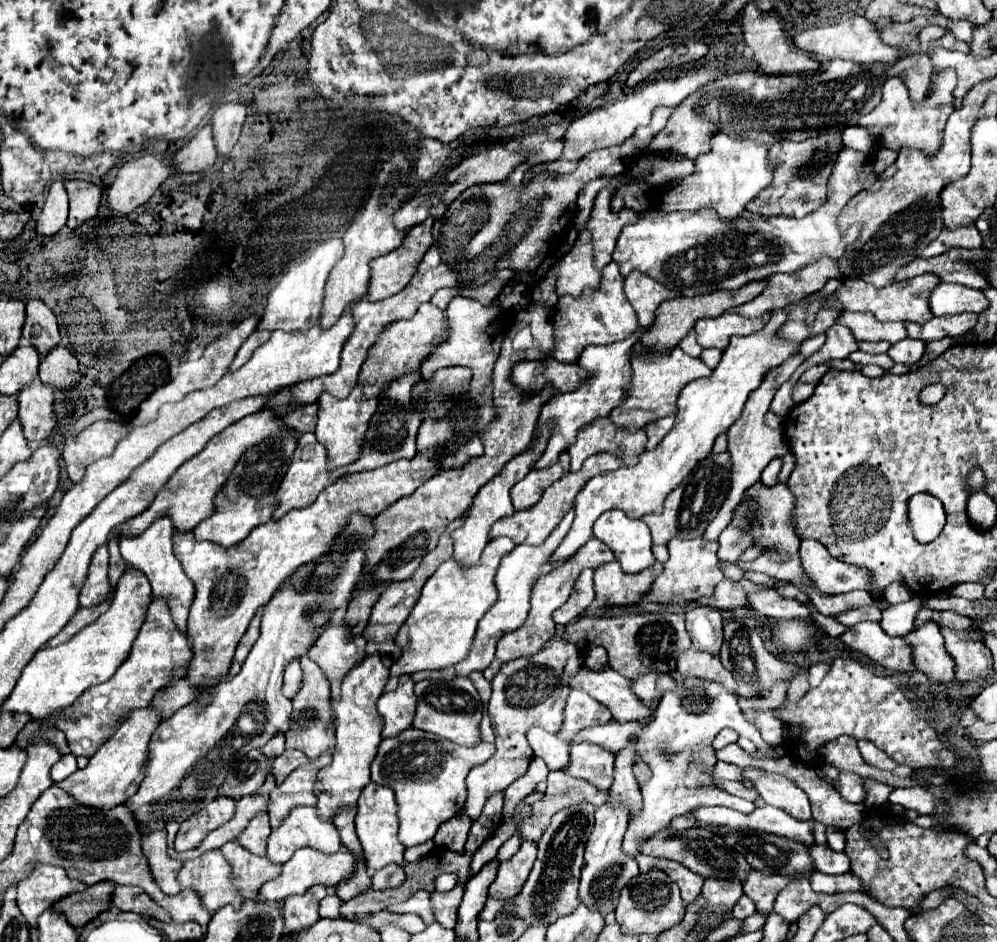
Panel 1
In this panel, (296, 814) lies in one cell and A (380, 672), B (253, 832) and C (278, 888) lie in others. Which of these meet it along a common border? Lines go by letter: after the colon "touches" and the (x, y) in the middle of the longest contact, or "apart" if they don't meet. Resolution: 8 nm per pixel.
A: touches (321, 815)
B: touches (267, 841)
C: touches (311, 847)

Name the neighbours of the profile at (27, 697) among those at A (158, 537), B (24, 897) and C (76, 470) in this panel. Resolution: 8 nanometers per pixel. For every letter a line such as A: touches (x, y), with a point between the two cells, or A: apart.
A: touches (146, 579)
B: apart
C: apart

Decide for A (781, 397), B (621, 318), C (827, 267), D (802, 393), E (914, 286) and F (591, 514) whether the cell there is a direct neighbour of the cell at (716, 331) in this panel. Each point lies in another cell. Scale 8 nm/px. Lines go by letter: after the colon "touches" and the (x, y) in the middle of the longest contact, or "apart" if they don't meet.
A: apart
B: apart
C: touches (746, 316)
D: apart
E: apart
F: touches (743, 335)

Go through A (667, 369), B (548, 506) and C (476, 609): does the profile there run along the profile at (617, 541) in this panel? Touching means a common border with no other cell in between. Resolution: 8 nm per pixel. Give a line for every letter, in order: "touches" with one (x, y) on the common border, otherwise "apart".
A: apart
B: apart
C: apart

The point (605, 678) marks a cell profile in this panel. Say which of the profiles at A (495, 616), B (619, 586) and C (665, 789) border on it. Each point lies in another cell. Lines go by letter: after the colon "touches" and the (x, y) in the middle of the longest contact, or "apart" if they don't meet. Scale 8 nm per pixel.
A: apart
B: apart
C: touches (623, 722)

